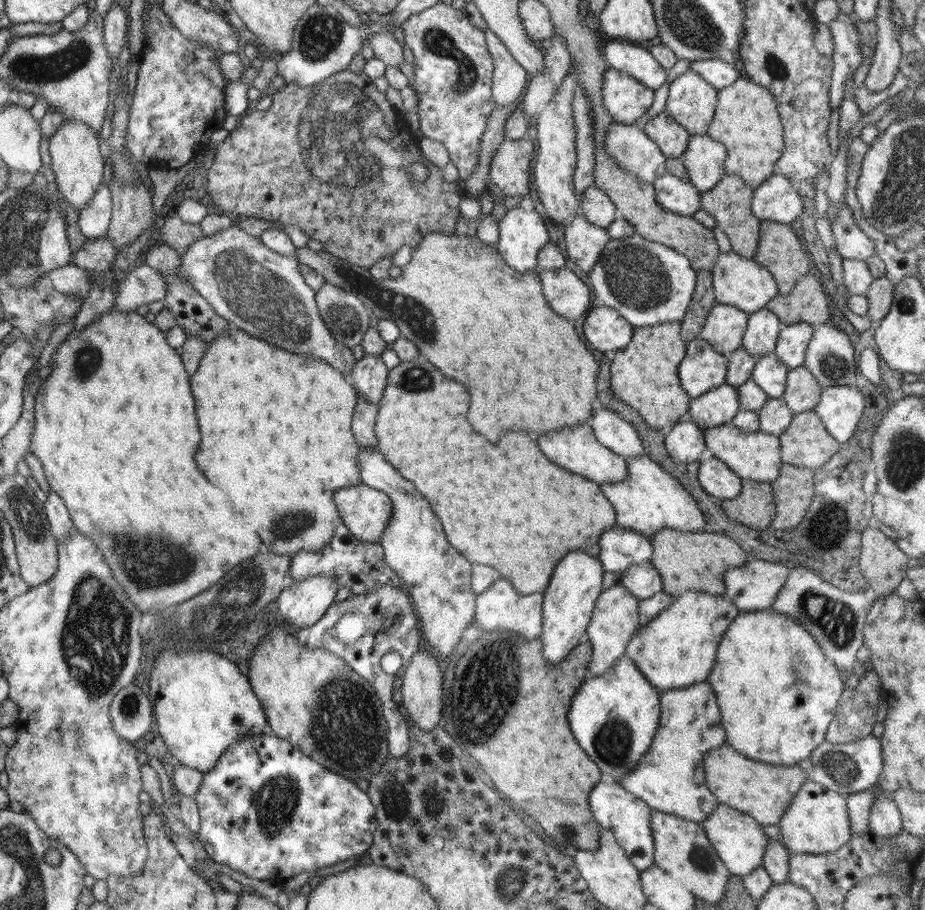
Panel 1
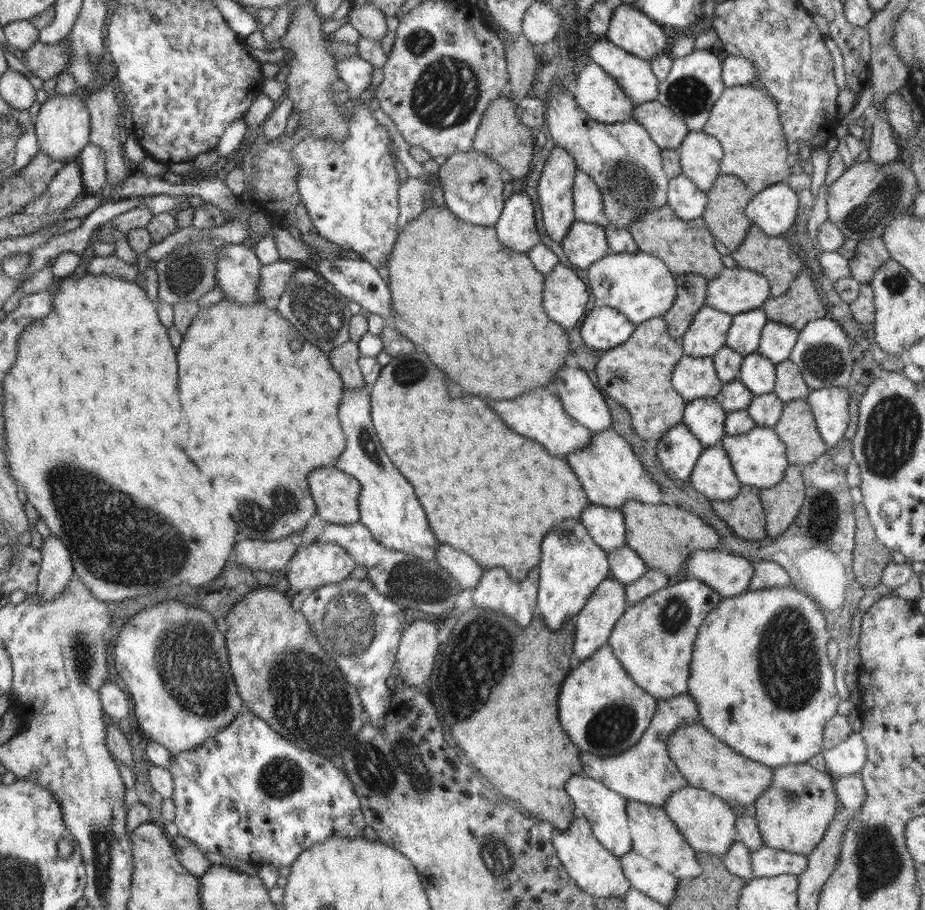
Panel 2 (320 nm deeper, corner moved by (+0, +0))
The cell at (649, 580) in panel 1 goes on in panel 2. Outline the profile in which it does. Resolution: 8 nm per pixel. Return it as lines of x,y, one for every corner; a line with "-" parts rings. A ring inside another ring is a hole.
628,545
607,553
607,559
612,576
624,586
641,578
648,570
646,563

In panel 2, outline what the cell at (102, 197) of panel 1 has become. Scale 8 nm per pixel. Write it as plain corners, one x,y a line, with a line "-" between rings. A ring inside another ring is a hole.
88,144
78,156
78,166
81,168
81,176
85,188
96,193
105,190
107,173
105,158
102,149
94,144

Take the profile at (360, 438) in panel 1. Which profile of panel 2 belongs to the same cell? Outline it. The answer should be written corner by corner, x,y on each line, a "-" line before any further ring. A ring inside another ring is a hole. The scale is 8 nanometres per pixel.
350,340
325,352
332,367
338,372
343,380
343,386
346,389
364,389
369,388
365,384
362,372
360,371
358,359
361,352
357,343

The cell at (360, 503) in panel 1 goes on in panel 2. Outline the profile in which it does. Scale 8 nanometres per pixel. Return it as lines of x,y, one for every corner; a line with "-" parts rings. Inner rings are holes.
335,466
311,470
307,476
318,516
328,523
349,525
359,521
358,495
361,486

